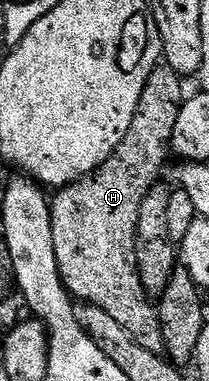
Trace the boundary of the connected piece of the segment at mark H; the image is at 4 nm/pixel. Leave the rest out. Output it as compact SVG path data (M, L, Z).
M159 63L150 74L146 86L142 90L142 98L138 102L138 110L134 114L134 122L126 134L126 138L116 147L116 152L105 164L61 188L51 197L52 229L54 230L54 255L58 258L58 270L66 290L77 301L93 304L100 310L106 310L138 346L157 354L164 352L162 338L162 322L153 297L145 292L142 278L138 274L136 261L136 231L138 230L138 210L142 210L142 198L161 179L160 171L164 163L170 160L174 122L178 122L178 110L184 104L186 91L185 81L169 64Z

